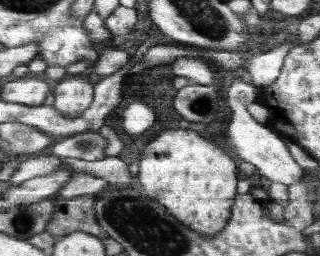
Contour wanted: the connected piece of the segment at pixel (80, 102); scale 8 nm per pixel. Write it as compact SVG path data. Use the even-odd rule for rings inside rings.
M65 76L54 88L54 108L66 117L86 111L92 103L92 86L83 76Z

